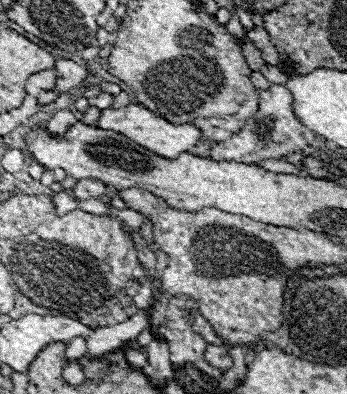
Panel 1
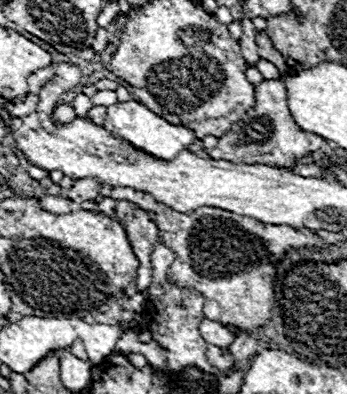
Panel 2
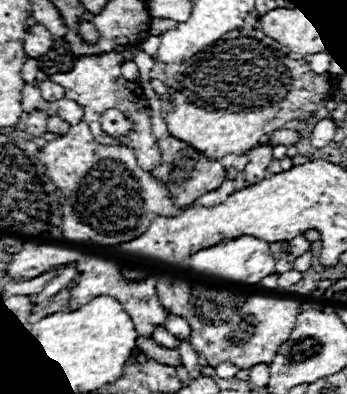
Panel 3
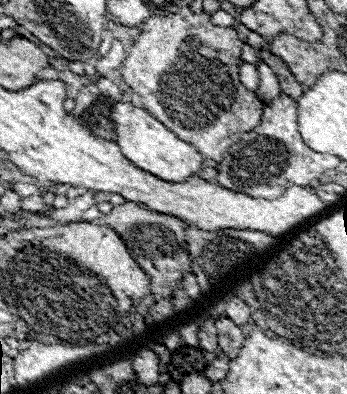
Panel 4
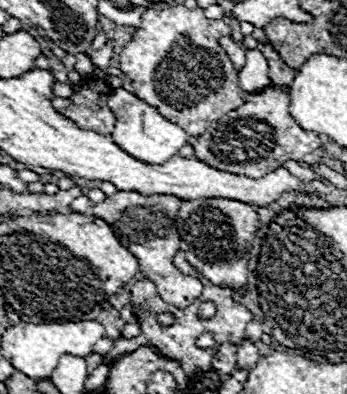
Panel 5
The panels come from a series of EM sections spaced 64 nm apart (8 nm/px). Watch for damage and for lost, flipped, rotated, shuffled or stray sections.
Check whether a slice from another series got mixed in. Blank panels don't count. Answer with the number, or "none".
none

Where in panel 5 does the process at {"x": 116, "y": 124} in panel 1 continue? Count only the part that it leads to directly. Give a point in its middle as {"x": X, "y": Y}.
{"x": 144, "y": 134}

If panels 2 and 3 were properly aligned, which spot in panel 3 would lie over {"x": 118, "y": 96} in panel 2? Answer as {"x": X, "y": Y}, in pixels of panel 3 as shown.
{"x": 270, "y": 275}

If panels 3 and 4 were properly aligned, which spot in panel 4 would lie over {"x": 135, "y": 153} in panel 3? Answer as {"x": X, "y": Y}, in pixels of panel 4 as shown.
{"x": 193, "y": 289}

